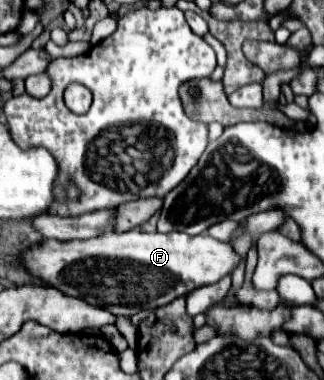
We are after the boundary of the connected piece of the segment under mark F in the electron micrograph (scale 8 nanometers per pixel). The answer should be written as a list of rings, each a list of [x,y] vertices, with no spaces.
[[[125,231],[125,233],[105,233],[93,239],[73,239],[73,241],[57,241],[47,239],[37,247],[31,247],[23,255],[23,263],[31,275],[49,281],[55,289],[65,295],[79,297],[91,305],[99,305],[113,315],[133,315],[149,307],[163,307],[177,297],[191,293],[197,287],[213,285],[221,281],[225,275],[233,275],[239,263],[245,257],[239,255],[231,243],[219,241],[207,233],[201,235],[185,235],[179,231],[173,233],[143,233],[143,231]]]

